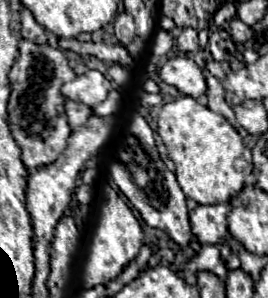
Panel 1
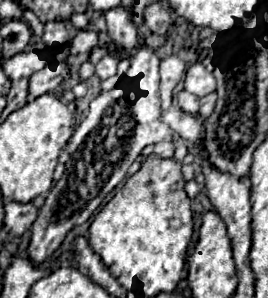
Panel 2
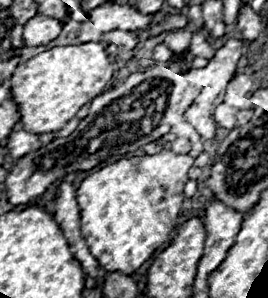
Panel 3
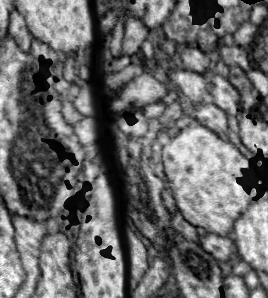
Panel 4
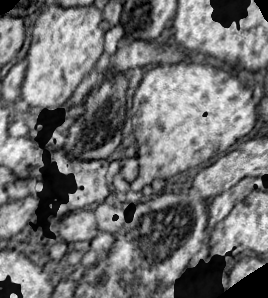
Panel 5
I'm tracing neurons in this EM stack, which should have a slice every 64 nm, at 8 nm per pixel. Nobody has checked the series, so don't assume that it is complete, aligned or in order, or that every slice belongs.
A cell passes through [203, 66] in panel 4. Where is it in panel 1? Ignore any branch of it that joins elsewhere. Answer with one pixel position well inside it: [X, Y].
[189, 40]

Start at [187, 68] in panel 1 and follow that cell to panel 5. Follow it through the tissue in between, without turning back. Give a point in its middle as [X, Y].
[10, 87]

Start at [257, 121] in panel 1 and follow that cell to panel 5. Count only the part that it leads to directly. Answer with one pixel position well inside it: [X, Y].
[9, 36]

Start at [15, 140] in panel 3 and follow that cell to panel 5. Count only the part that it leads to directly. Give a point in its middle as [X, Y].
[112, 14]

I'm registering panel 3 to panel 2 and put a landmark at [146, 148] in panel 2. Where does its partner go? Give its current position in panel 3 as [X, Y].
[164, 136]

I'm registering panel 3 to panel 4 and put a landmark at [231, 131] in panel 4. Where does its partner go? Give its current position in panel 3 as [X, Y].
[68, 34]

